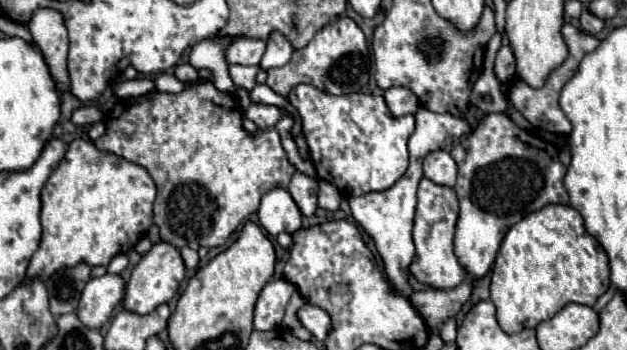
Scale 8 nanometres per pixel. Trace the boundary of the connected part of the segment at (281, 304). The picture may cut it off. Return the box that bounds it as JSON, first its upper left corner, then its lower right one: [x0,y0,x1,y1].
[254,279,296,331]

